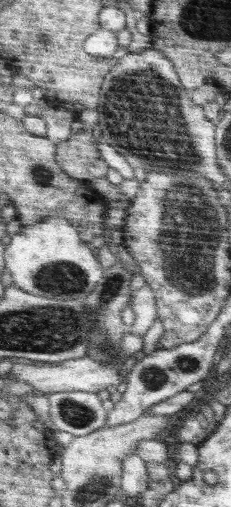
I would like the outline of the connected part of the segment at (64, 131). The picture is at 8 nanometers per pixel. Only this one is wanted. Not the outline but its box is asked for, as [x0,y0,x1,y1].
[25,101,76,144]

